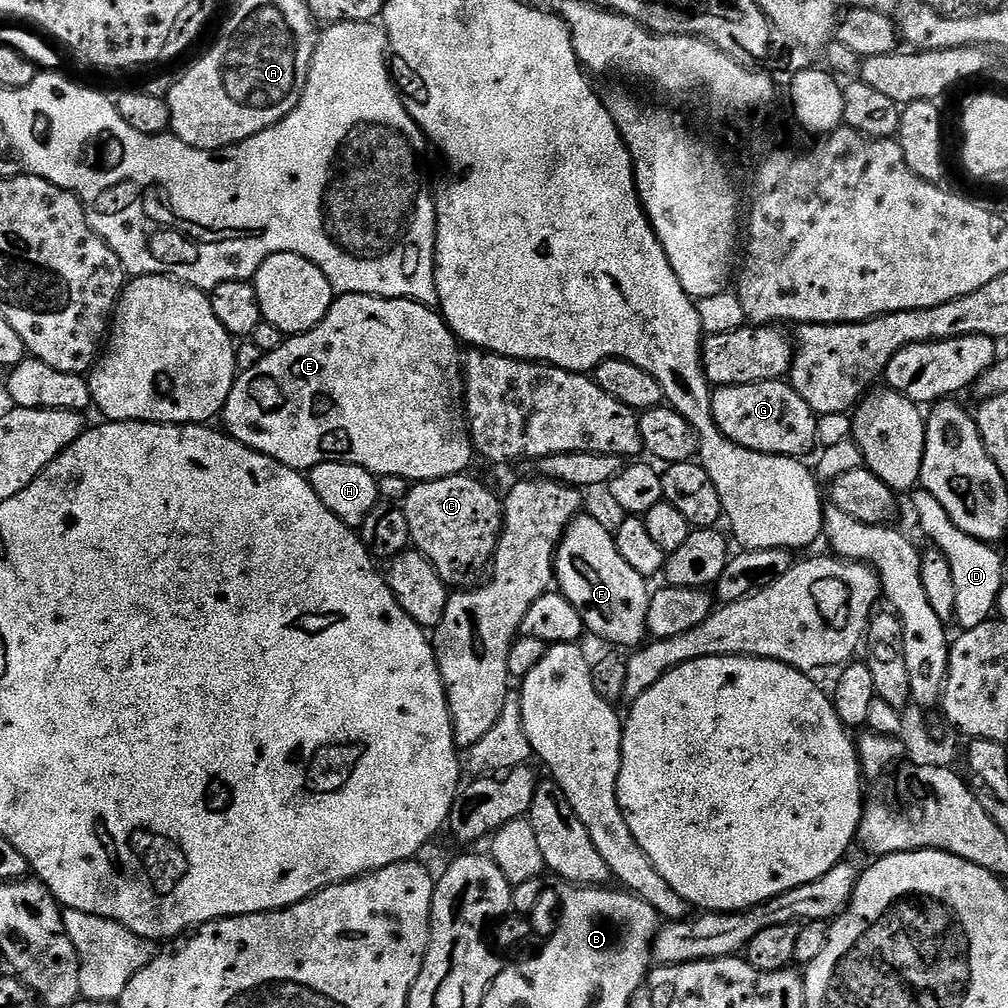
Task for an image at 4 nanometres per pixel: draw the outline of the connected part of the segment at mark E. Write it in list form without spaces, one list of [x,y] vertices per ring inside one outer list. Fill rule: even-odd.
[[[340,294],[333,299],[326,318],[317,328],[312,328],[299,336],[285,339],[284,345],[273,352],[266,352],[250,370],[240,372],[224,403],[223,427],[227,435],[233,436],[247,448],[266,454],[278,462],[297,470],[310,470],[328,460],[357,464],[373,476],[397,476],[409,482],[421,480],[441,480],[447,476],[458,476],[469,471],[474,457],[472,437],[468,430],[468,417],[464,406],[464,370],[462,367],[461,345],[452,334],[452,329],[444,321],[435,307],[420,304],[416,300],[385,300],[383,296],[362,294]]]

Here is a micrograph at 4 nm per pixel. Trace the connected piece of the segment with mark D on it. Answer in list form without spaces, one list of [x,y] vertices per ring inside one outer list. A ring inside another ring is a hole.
[[[918,488],[910,497],[923,534],[929,539],[928,542],[943,554],[954,573],[955,623],[958,622],[958,628],[962,630],[980,626],[995,613],[997,598],[1006,584],[1001,556],[993,549],[995,547],[991,543],[978,540],[959,530],[946,514],[942,504],[929,491]]]

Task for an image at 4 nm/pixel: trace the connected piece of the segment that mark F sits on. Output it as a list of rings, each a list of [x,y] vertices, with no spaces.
[[[581,514],[572,521],[571,528],[568,529],[565,537],[560,542],[560,549],[556,551],[556,575],[555,579],[558,581],[559,591],[565,596],[565,598],[571,602],[576,610],[579,612],[579,616],[583,620],[585,629],[591,634],[591,632],[602,638],[606,642],[612,643],[612,646],[623,648],[628,647],[628,650],[639,647],[647,639],[648,629],[648,616],[649,616],[649,602],[651,600],[651,589],[648,588],[647,579],[638,574],[638,570],[632,569],[626,562],[626,558],[622,558],[622,554],[618,554],[618,546],[616,545],[615,535],[611,531],[604,532],[604,528],[595,520],[592,516],[587,514]]]

